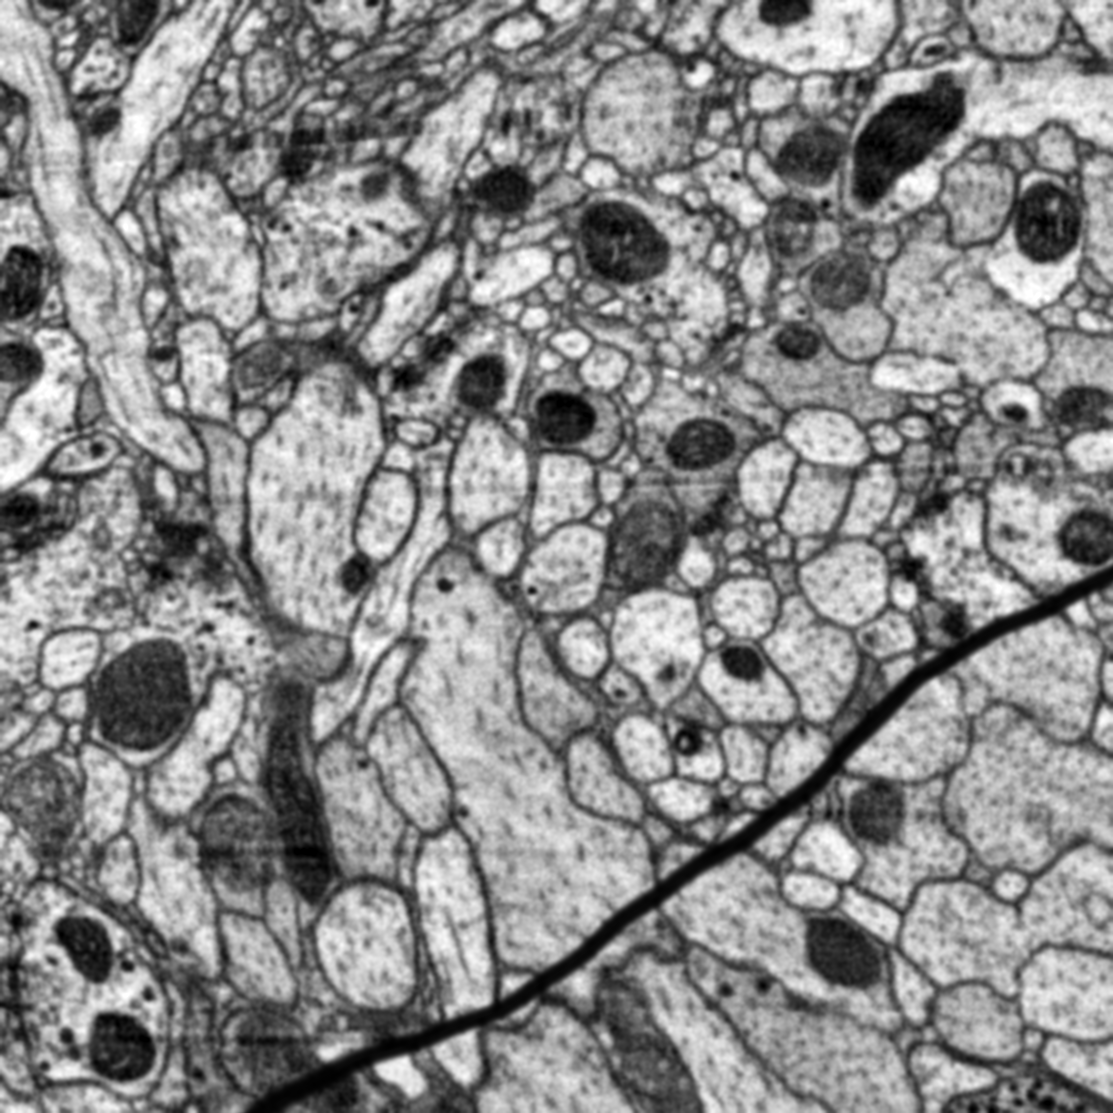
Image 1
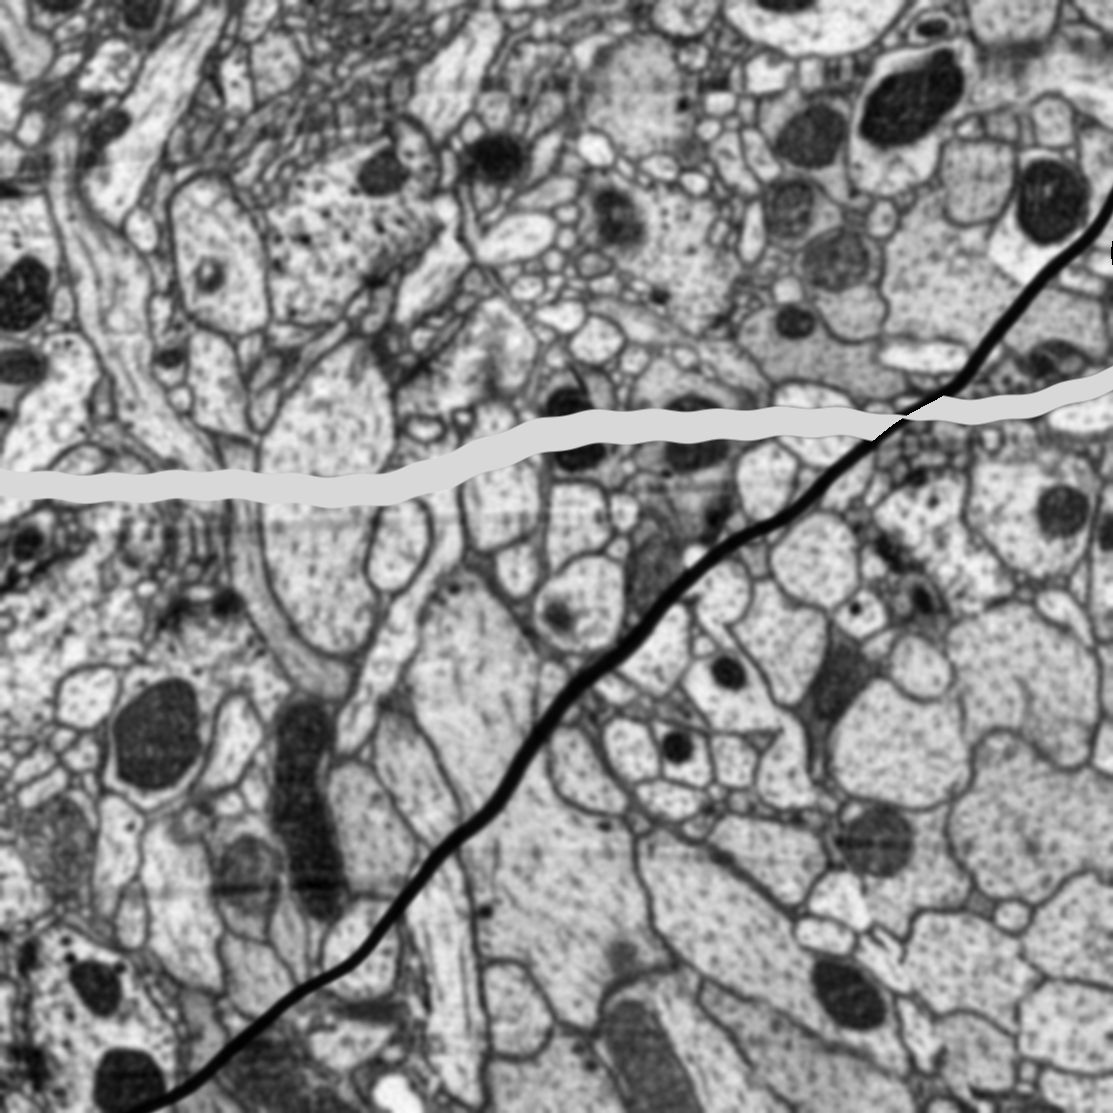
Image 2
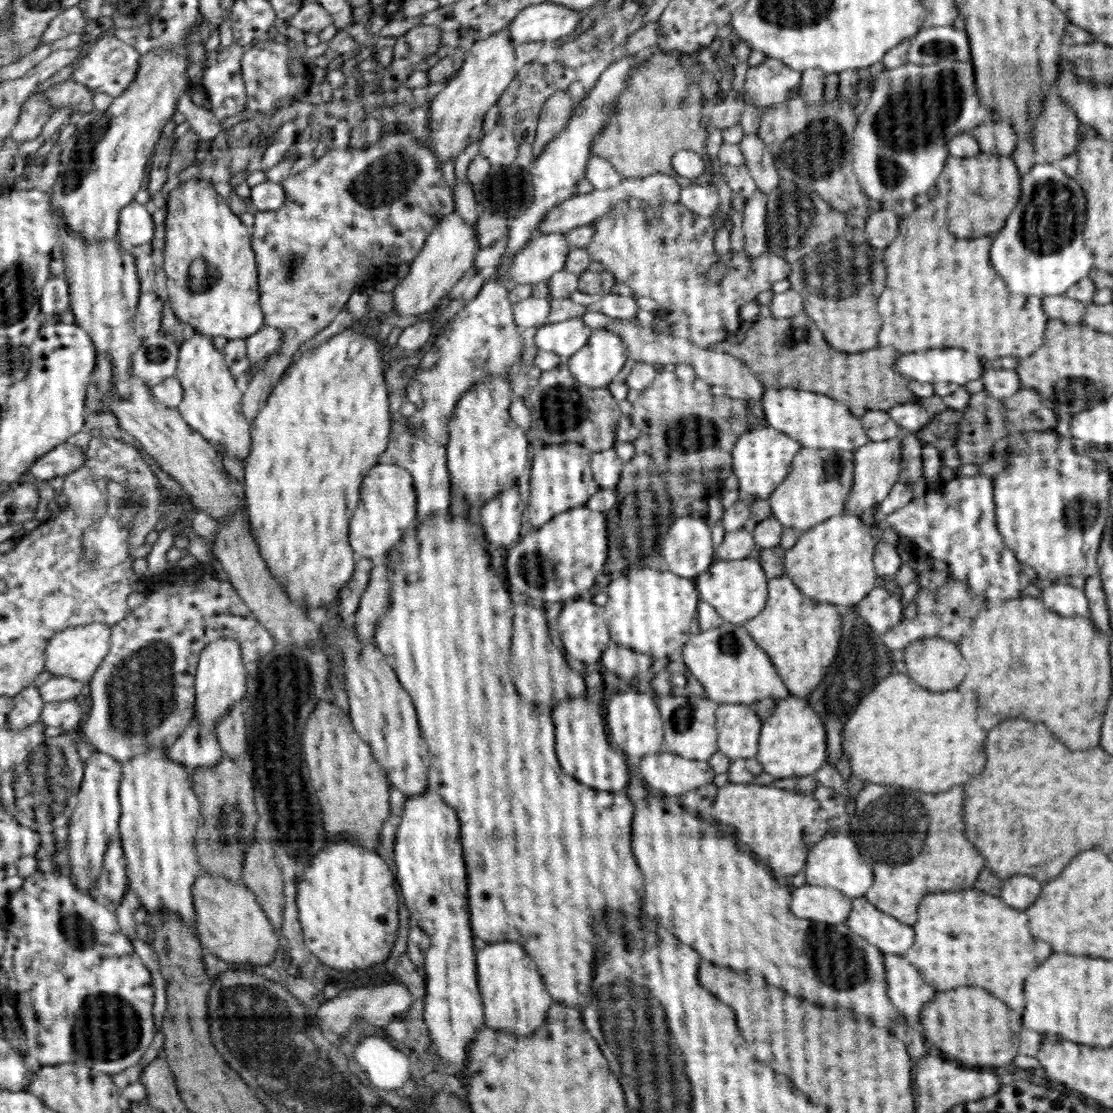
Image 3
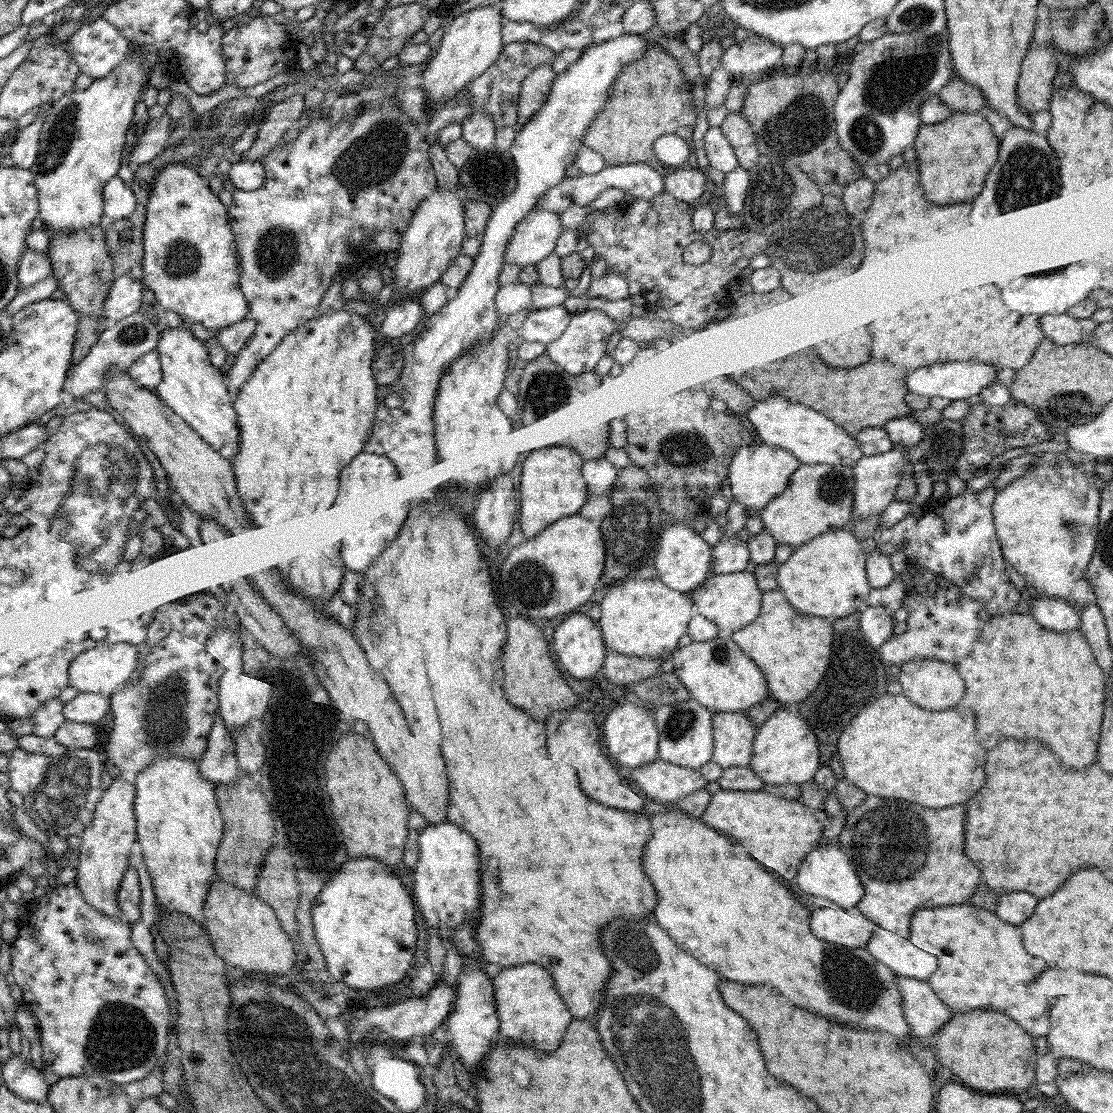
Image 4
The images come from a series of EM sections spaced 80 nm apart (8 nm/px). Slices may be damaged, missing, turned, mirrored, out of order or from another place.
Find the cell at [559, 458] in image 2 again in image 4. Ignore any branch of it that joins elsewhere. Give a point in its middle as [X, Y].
[549, 397]

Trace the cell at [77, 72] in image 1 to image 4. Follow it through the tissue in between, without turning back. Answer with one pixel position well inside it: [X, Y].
[98, 47]

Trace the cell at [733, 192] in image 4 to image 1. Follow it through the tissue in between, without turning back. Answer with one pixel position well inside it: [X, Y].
[753, 276]

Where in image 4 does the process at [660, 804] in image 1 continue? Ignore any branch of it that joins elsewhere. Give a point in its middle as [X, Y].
[667, 783]

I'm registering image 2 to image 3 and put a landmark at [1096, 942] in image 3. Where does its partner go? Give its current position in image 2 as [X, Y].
[1090, 966]

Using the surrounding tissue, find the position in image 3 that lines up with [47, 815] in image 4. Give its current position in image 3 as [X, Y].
[30, 801]

